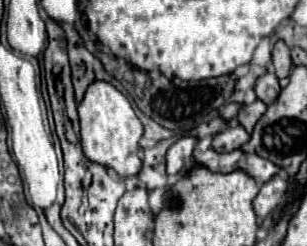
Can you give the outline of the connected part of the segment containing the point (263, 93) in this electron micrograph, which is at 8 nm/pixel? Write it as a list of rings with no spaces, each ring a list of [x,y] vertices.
[[[268,71],[262,77],[258,77],[256,79],[256,85],[254,85],[254,91],[256,91],[256,97],[260,101],[264,101],[266,105],[270,105],[278,97],[278,91],[280,91],[280,85],[278,85],[276,75],[272,71]]]

